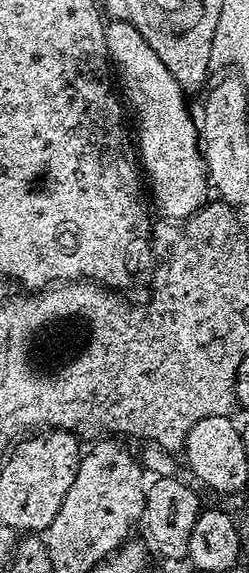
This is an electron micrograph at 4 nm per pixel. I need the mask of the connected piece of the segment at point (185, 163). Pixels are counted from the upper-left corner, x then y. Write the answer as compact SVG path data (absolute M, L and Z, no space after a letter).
M109 20L104 34L123 100L131 116L132 113L136 116L134 137L138 142L138 161L146 174L147 188L148 185L152 188L152 201L159 216L180 221L198 212L210 197L210 176L204 162L198 121L188 110L186 90L160 58L160 52L131 20L123 20Z

